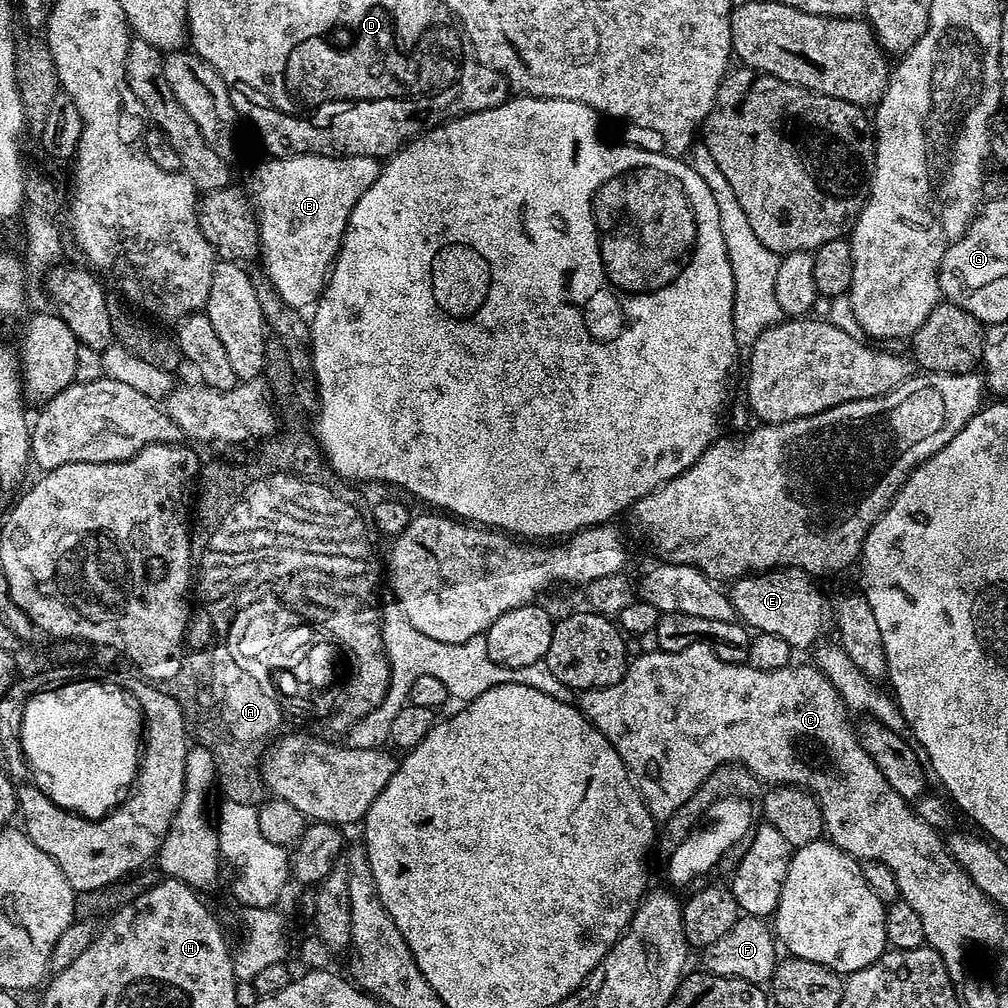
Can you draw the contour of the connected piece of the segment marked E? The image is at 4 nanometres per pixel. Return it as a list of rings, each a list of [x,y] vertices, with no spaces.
[[[777,568],[731,581],[730,599],[735,615],[749,629],[778,634],[800,650],[808,644],[808,628],[816,628],[824,620],[824,600],[812,583],[813,577],[799,568]]]

